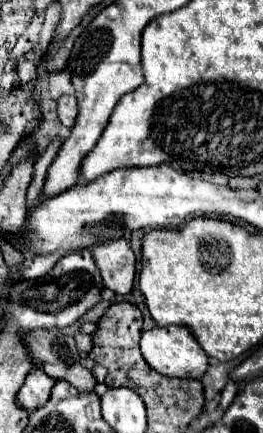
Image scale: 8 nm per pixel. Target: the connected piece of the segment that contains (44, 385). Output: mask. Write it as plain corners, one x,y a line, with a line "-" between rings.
35,367
25,377
25,383
23,383
23,387
19,389
19,395
17,395
17,403
21,407
25,407
27,411
33,411
33,409
47,403
53,385
55,385
55,379
51,379
43,369

